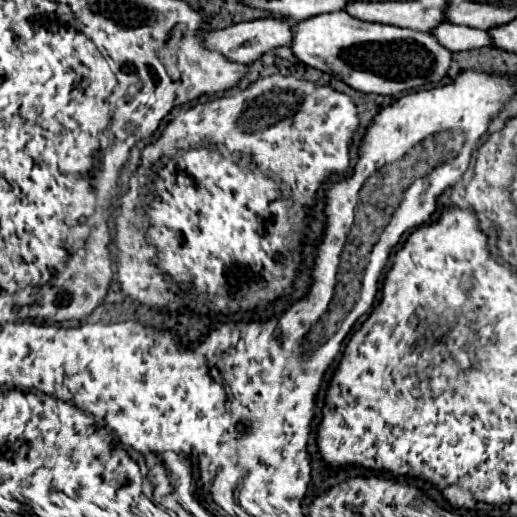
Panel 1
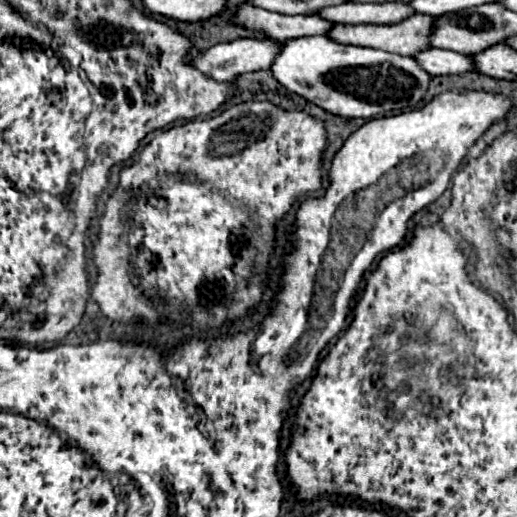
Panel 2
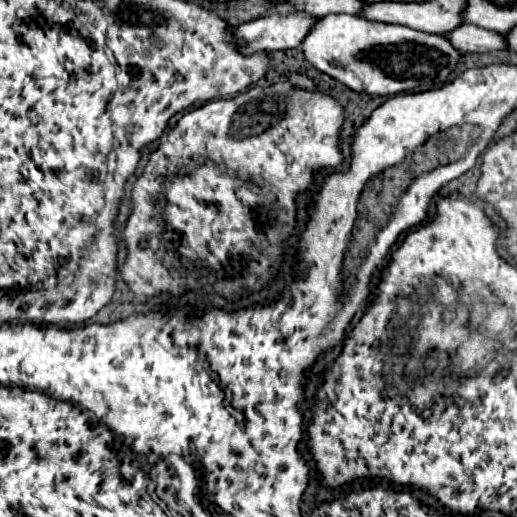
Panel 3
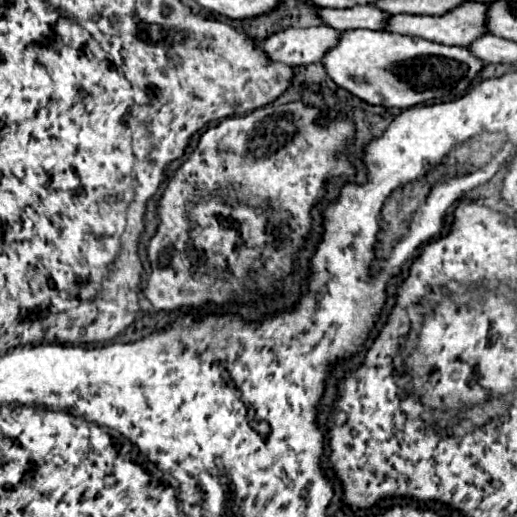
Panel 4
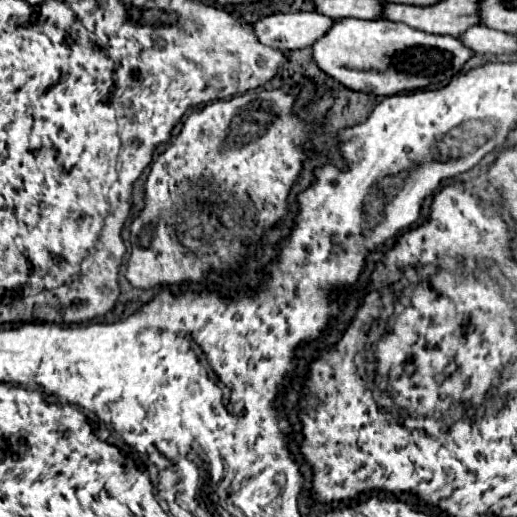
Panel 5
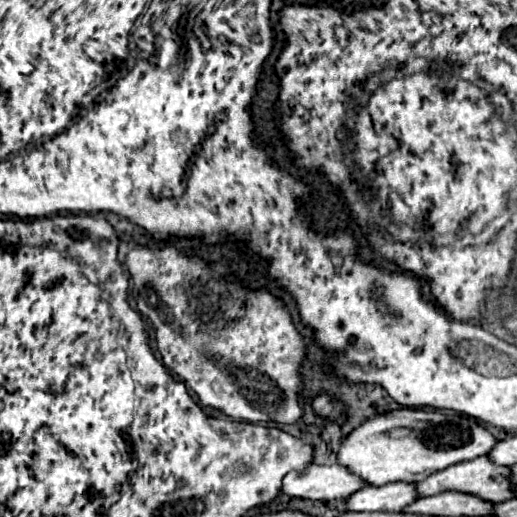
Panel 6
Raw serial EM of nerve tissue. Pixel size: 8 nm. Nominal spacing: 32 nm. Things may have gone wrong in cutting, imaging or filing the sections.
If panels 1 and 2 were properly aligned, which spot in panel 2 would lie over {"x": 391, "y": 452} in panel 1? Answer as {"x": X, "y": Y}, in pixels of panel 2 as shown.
{"x": 363, "y": 475}

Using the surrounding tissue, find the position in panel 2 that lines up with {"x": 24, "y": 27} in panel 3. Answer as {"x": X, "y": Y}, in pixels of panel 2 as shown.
{"x": 0, "y": 47}

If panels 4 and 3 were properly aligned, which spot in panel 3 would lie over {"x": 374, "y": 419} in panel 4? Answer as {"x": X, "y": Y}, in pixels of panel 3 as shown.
{"x": 350, "y": 406}

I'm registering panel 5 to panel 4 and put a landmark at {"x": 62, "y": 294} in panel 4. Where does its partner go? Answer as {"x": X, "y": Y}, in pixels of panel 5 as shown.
{"x": 41, "y": 273}

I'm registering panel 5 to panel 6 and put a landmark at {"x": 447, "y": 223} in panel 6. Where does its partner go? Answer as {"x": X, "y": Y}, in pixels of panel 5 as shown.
{"x": 451, "y": 274}

